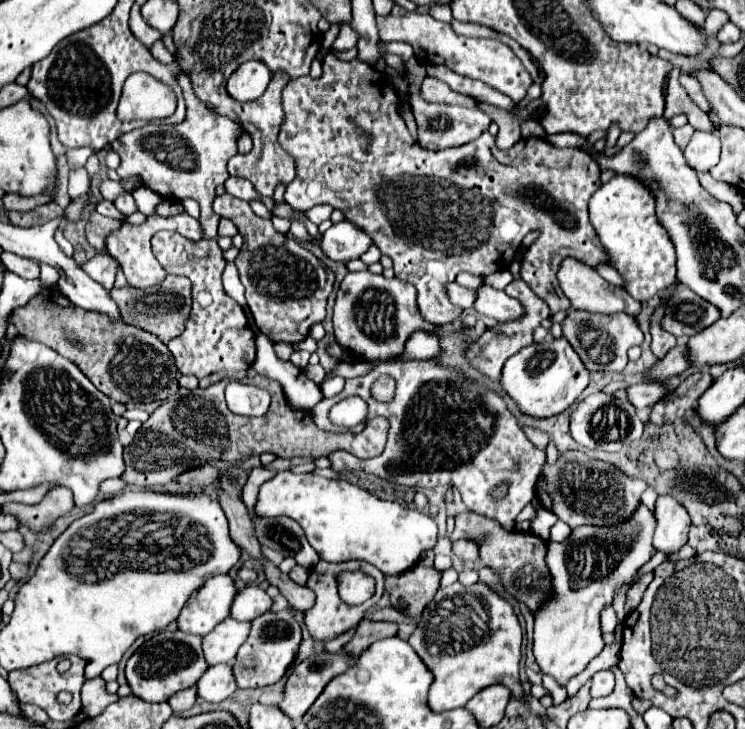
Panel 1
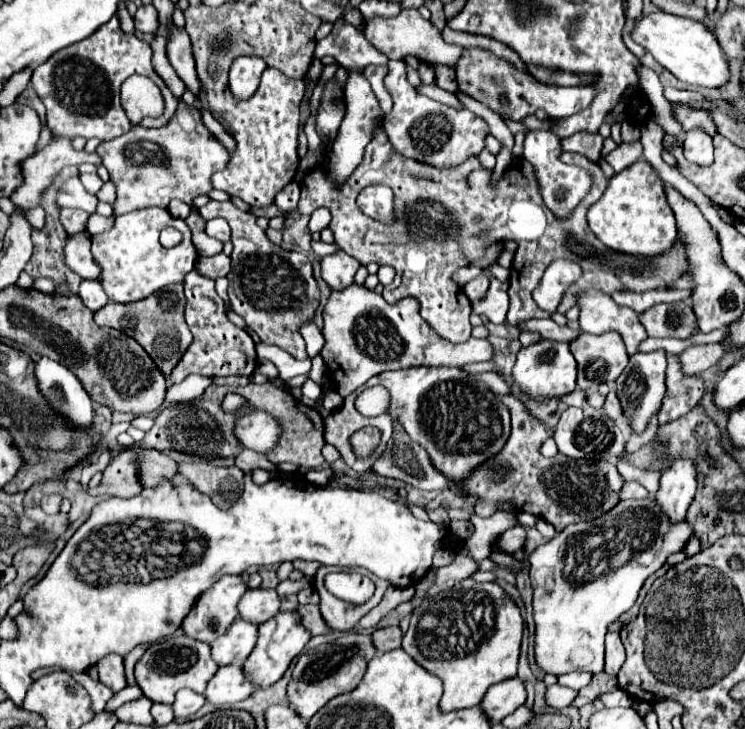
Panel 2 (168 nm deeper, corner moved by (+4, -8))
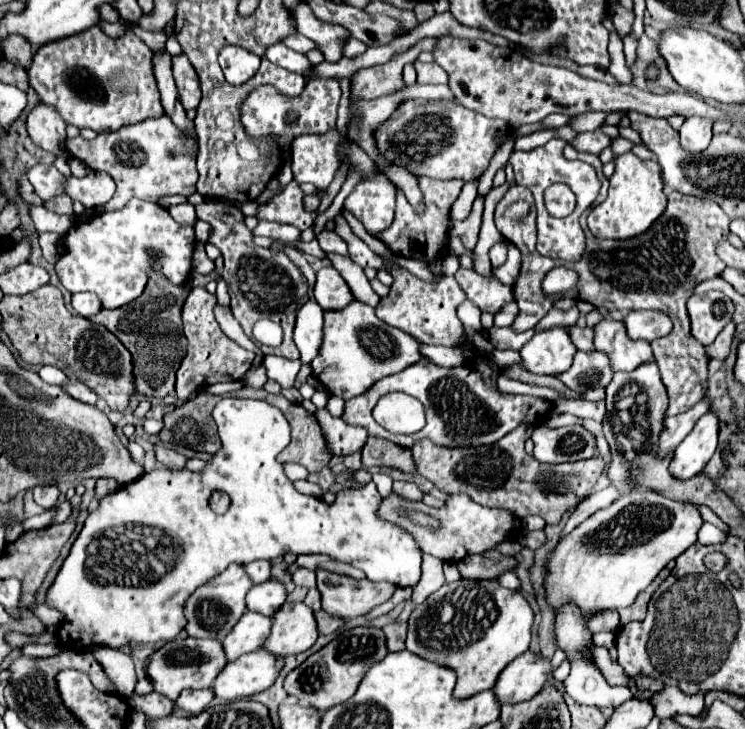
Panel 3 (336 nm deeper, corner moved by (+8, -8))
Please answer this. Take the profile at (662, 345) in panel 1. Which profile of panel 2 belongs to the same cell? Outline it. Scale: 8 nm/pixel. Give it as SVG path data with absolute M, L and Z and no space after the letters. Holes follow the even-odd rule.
M655 350L655 352L631 356L629 368L623 370L623 374L617 378L617 394L623 404L623 412L631 420L631 426L637 432L643 432L651 414L661 408L661 400L665 394L665 370L667 370L667 352Z

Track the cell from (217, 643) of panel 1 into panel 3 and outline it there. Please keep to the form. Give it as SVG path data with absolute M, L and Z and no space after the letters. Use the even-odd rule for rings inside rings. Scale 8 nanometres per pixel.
M247 610L243 614L243 618L235 624L231 634L227 634L223 638L227 660L233 662L241 654L259 650L265 644L267 634L271 634L271 618L267 618L259 612Z

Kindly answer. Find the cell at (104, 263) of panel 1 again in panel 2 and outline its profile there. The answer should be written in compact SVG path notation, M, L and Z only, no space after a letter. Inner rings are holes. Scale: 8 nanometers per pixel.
M83 280L81 288L79 288L79 296L81 296L83 304L93 312L97 312L101 306L105 306L109 302L103 286L99 286L99 280Z

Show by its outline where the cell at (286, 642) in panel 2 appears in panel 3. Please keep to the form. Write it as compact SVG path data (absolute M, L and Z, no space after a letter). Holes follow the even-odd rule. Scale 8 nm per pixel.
M285 602L273 616L273 628L265 642L265 650L285 658L309 650L317 636L313 610L303 602Z

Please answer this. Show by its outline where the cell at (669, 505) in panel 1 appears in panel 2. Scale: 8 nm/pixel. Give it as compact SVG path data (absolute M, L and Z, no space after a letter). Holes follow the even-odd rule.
M677 460L663 470L655 500L669 522L685 520L687 508L695 496L695 486L695 466L691 460Z

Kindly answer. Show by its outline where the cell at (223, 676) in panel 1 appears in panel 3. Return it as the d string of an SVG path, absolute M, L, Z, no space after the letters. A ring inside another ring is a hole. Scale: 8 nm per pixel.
M263 648L243 654L235 662L229 662L215 678L215 696L231 702L259 694L275 682L281 666L283 658L275 658L275 654Z

